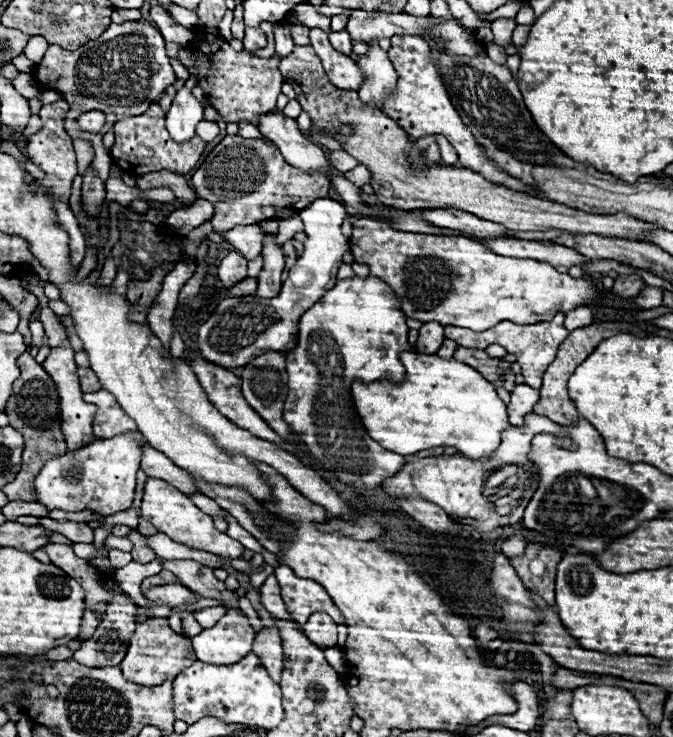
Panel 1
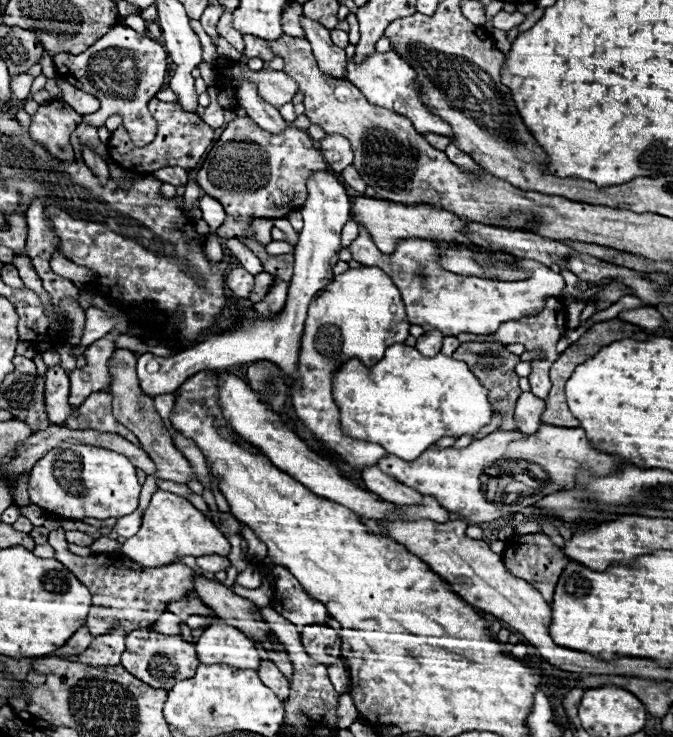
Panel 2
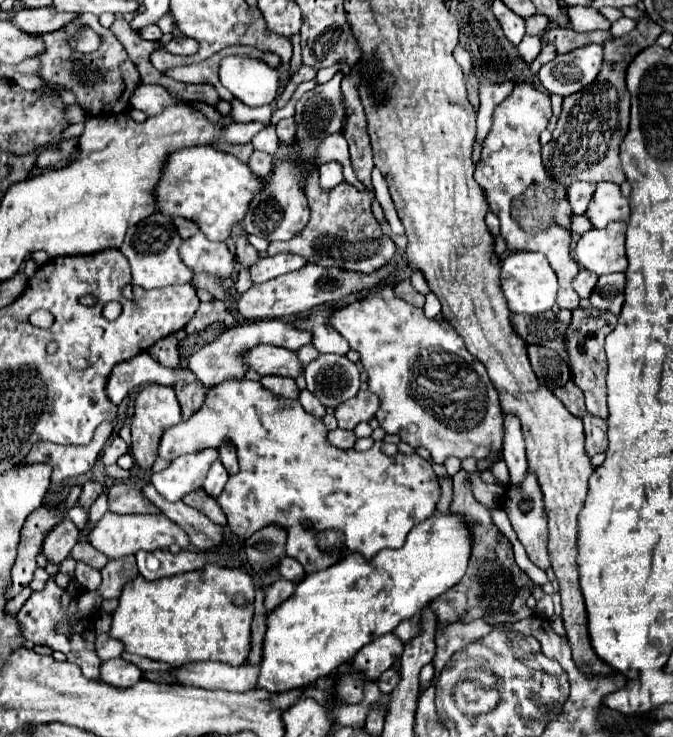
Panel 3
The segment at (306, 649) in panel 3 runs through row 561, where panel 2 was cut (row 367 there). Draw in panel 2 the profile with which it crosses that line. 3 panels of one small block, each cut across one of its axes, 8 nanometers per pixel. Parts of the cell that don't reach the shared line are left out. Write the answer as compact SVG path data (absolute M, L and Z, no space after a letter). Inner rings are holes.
M394 344L386 350L386 356L372 368L360 364L360 360L350 360L334 374L334 400L340 408L340 422L346 434L356 440L366 440L380 444L388 454L402 460L418 458L426 448L436 444L444 436L460 438L464 434L476 436L494 416L492 404L488 400L488 390L470 372L466 362L454 360L444 354L434 358L422 356L416 348L406 344Z

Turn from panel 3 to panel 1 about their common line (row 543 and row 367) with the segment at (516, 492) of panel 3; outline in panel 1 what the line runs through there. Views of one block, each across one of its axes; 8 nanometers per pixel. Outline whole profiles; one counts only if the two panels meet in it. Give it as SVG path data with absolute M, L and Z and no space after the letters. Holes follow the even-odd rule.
M564 314L554 316L554 320L550 322L542 322L542 324L526 324L526 326L518 326L512 322L500 322L498 326L484 330L484 332L472 332L468 328L460 328L460 326L448 326L446 328L446 338L454 340L458 346L466 344L466 348L486 348L490 344L500 344L508 350L508 354L516 356L516 362L522 366L522 376L526 378L526 384L530 384L532 388L540 388L542 386L542 376L546 372L546 368L550 366L550 362L554 360L556 352L558 352L558 344L562 344L562 340L566 340L570 332L564 328Z

